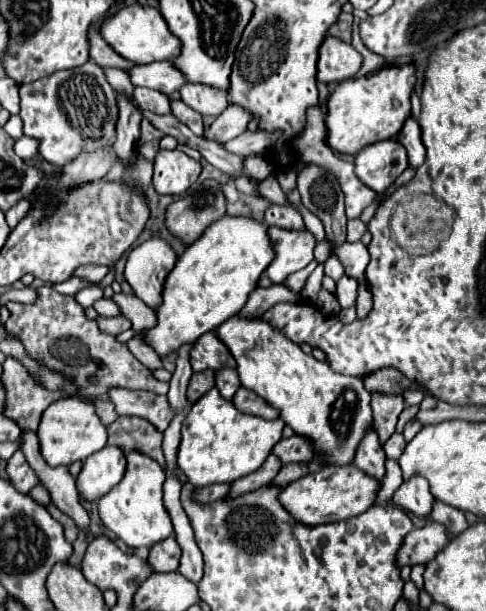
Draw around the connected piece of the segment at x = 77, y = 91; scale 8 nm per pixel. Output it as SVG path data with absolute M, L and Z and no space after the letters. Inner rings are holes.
M87 60L83 66L55 72L47 78L39 78L19 88L21 94L21 118L25 136L39 140L39 154L55 164L63 166L83 148L99 148L115 140L117 104L115 90L105 78L101 66Z

